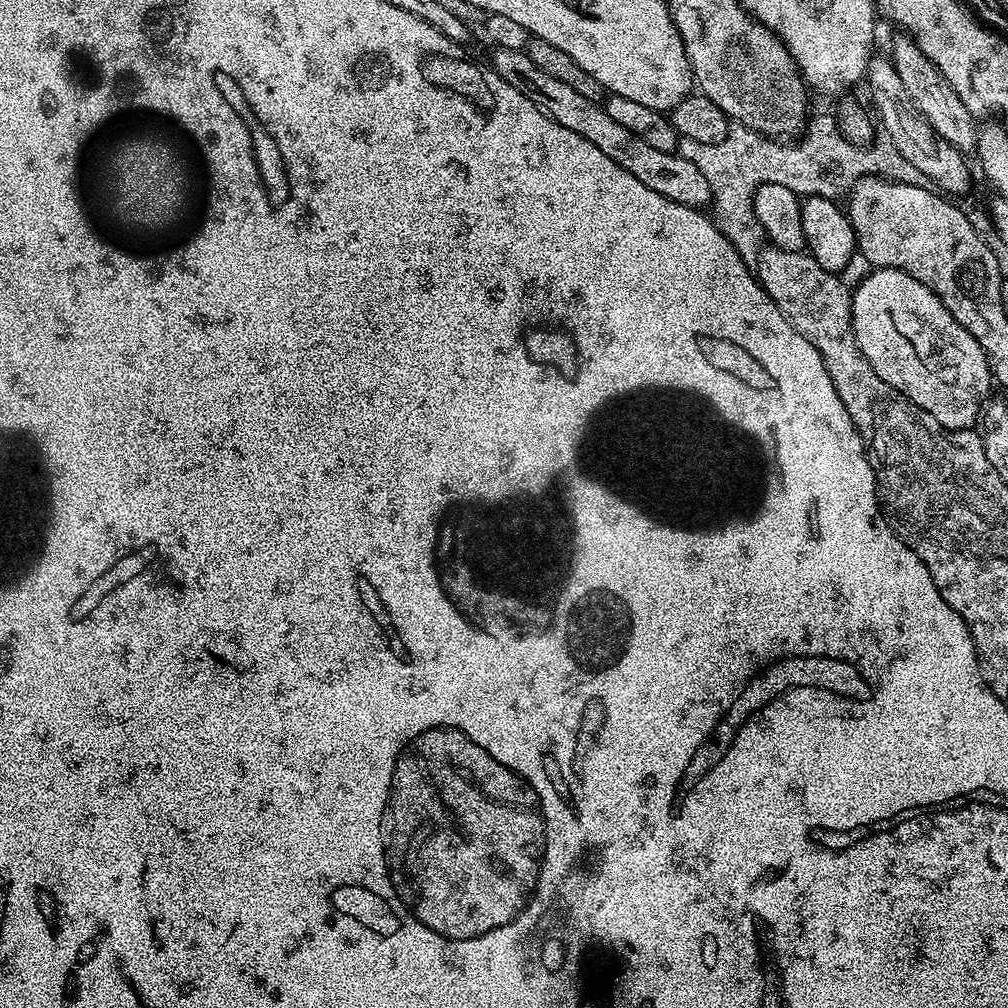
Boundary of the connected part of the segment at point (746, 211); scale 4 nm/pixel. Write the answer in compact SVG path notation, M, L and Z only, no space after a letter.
M816 113L807 121L803 136L801 142L792 144L764 136L734 122L729 125L727 138L720 144L700 144L686 138L679 141L680 155L693 162L710 185L710 210L716 225L748 267L756 266L757 256L766 242L764 231L754 214L753 202L758 186L766 182L786 185L799 196L822 196L835 200L845 197L853 185L866 176L933 189L932 180L899 154L898 148L887 136L868 145L857 145L841 135L839 123L833 115Z

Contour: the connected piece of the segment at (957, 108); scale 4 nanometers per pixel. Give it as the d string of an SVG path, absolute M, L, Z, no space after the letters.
M904 34L895 37L890 59L902 80L903 93L927 123L957 151L965 154L973 153L977 134L975 119L966 110L965 103L958 98L958 94L954 93L953 87L946 82L945 76L922 54L911 37Z

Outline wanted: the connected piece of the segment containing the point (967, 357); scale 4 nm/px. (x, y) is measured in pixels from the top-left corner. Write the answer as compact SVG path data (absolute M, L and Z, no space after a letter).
M878 268L868 273L861 284L855 285L852 297L852 329L857 346L862 350L866 362L894 390L916 404L926 414L934 417L942 427L949 430L964 430L978 420L978 404L972 401L972 376L976 379L976 392L987 397L990 373L986 354L974 342L971 334L964 329L946 310L946 306L918 278L910 278L902 270Z

